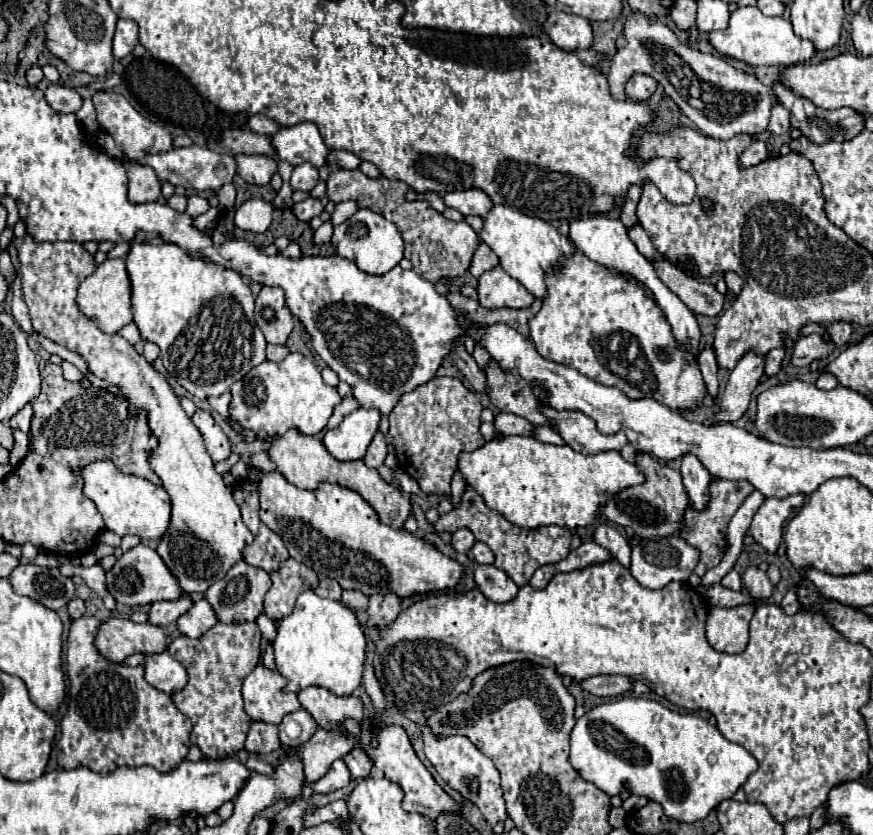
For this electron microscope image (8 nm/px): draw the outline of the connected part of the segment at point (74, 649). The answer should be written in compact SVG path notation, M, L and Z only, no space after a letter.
M81 617L71 623L67 637L69 703L61 719L61 737L55 741L61 769L87 767L95 773L109 773L119 765L173 769L189 751L191 721L173 705L171 695L153 689L145 681L145 669L113 663L99 653L95 637L101 621Z

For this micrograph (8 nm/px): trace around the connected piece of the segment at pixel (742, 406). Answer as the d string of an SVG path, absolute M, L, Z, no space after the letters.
M747 353L731 371L729 383L725 387L725 393L721 397L719 403L719 411L711 417L709 425L719 425L719 423L735 423L737 419L741 419L747 411L751 393L755 391L761 375L763 375L763 367L765 367L765 359L755 355L755 353Z

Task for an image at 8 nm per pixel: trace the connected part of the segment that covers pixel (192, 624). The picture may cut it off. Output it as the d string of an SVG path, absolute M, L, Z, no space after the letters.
M201 599L193 605L193 609L189 609L185 615L181 615L177 619L177 627L183 635L187 637L201 637L205 631L209 631L215 623L217 623L217 615L213 611L213 607L209 605L209 601Z

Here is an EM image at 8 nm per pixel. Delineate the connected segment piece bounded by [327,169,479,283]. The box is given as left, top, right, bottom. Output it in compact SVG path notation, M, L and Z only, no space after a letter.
M339 169L333 171L327 179L327 197L333 203L353 199L359 207L369 207L371 211L385 215L389 221L397 225L401 239L405 241L405 259L413 263L415 273L421 273L421 277L433 283L437 283L443 277L461 277L471 267L473 253L479 245L477 233L469 225L465 225L465 221L455 223L445 219L441 213L431 209L427 201L407 201L407 191L409 185L403 181L391 181L387 177L371 179L359 169Z

